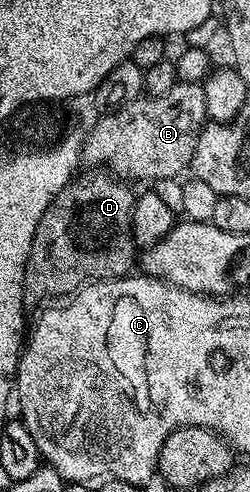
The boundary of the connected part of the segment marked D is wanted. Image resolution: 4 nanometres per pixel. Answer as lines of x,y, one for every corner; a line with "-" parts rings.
109,172
86,173
90,174
83,173
75,177
55,196
44,216
40,216
40,224
36,224
36,236
32,236
32,248
28,252
22,285
22,301
27,307
34,306
45,298
61,299
75,288
89,286
92,282
125,278
133,271
130,270
133,266
135,269
136,247
132,232
135,191
130,191
123,179
116,178

